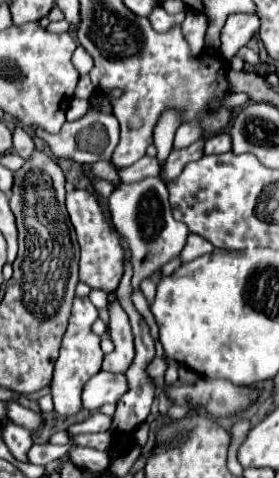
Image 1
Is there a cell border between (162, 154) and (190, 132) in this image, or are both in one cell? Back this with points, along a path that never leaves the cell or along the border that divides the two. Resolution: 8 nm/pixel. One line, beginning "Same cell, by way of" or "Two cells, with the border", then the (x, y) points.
Two cells, with the border (173, 150), (175, 134), (178, 130), (178, 127), (180, 127), (181, 124)

